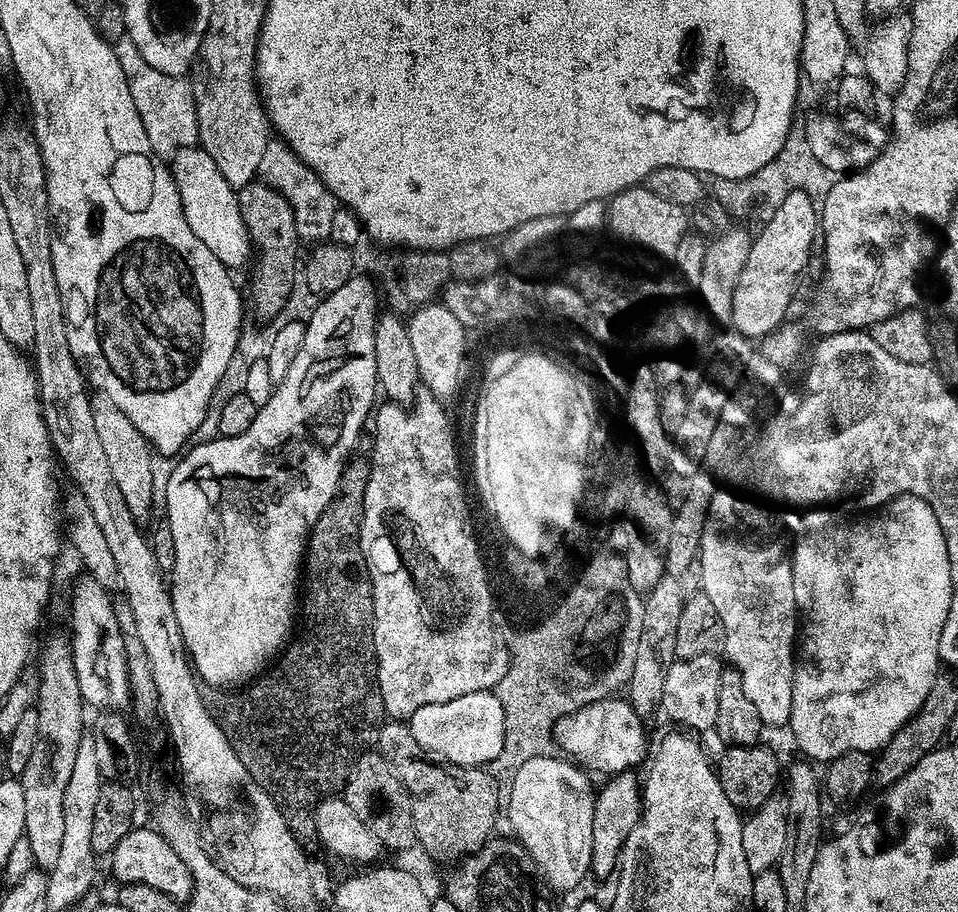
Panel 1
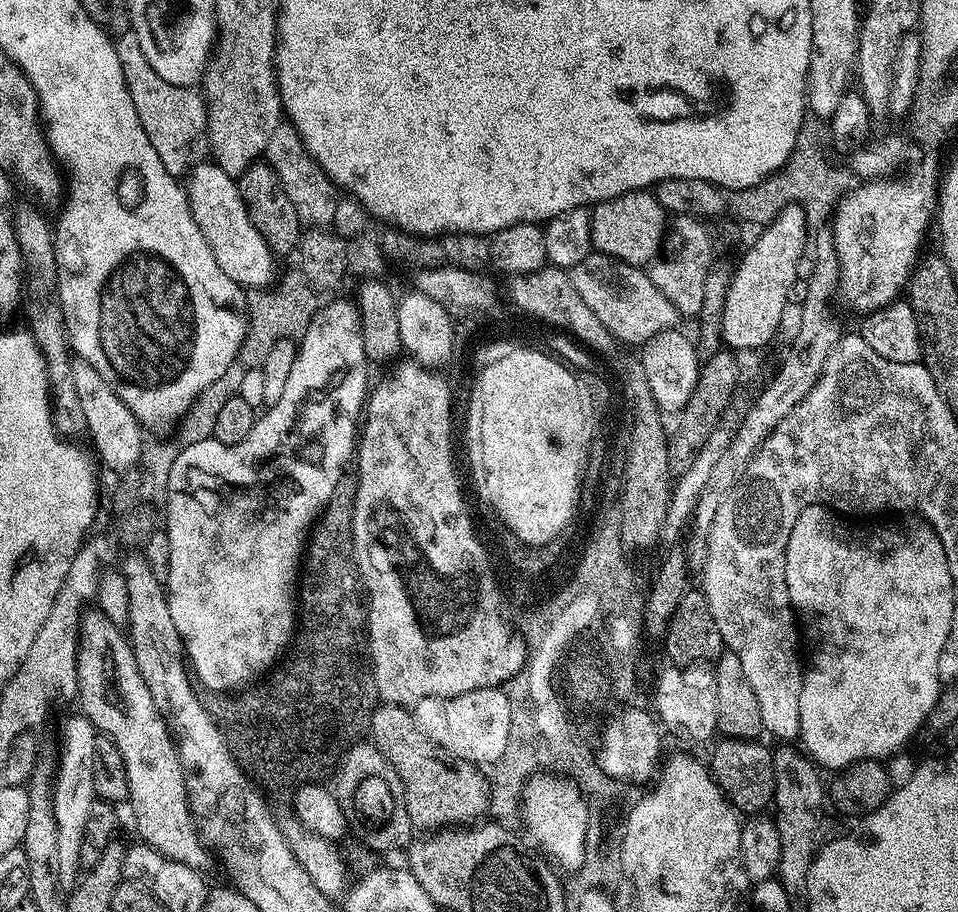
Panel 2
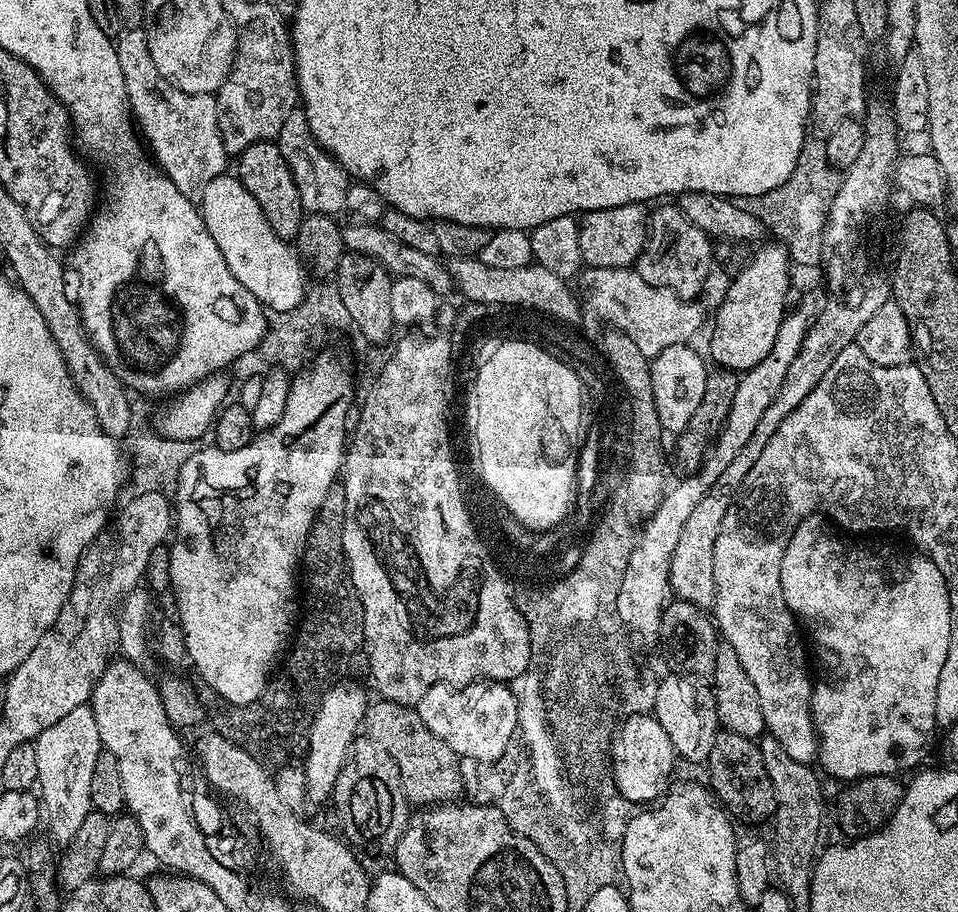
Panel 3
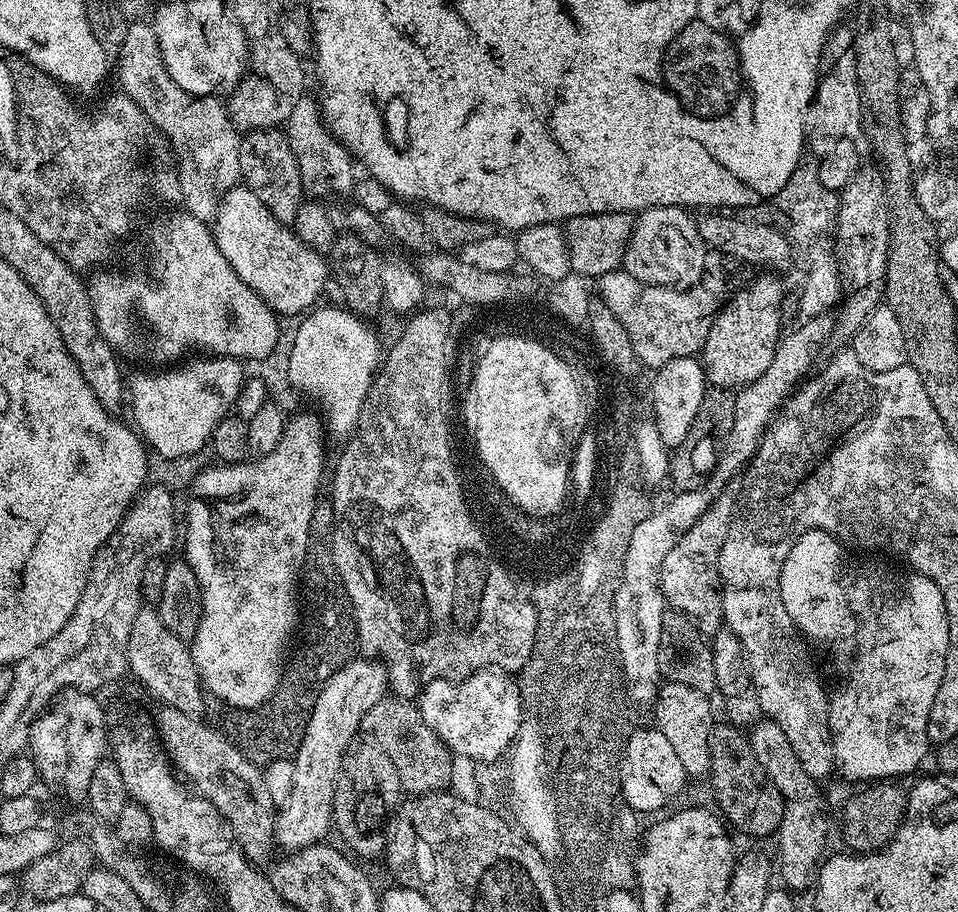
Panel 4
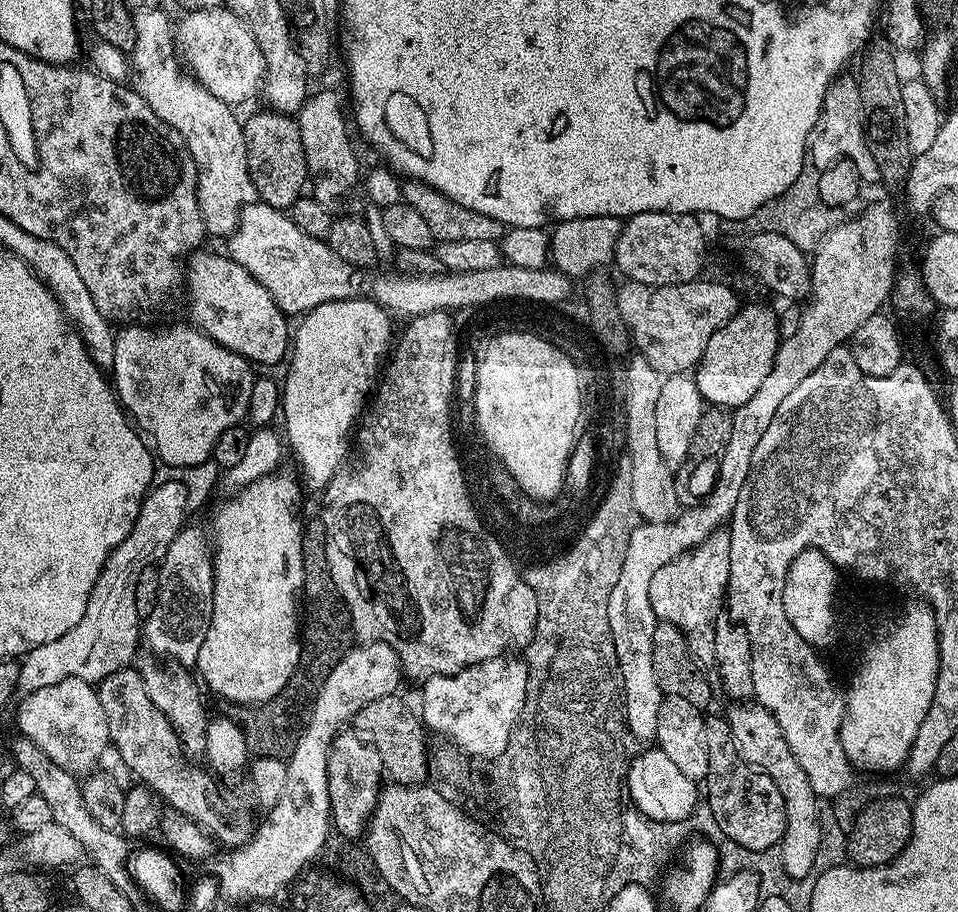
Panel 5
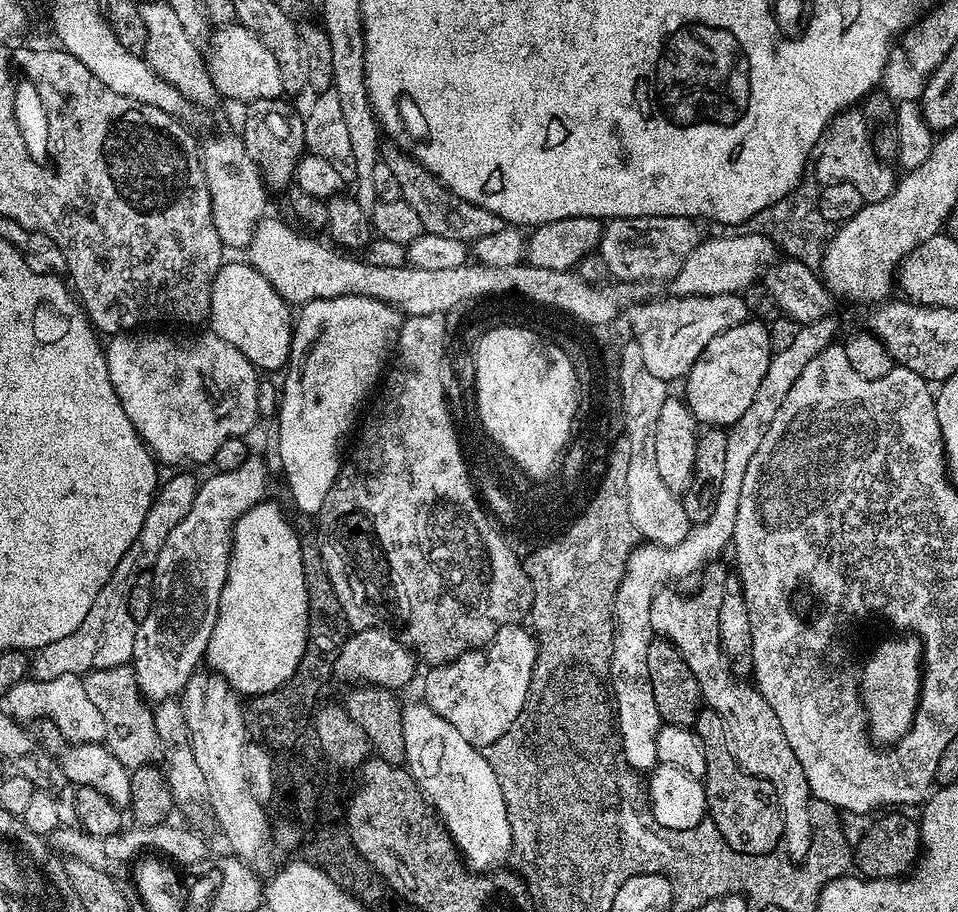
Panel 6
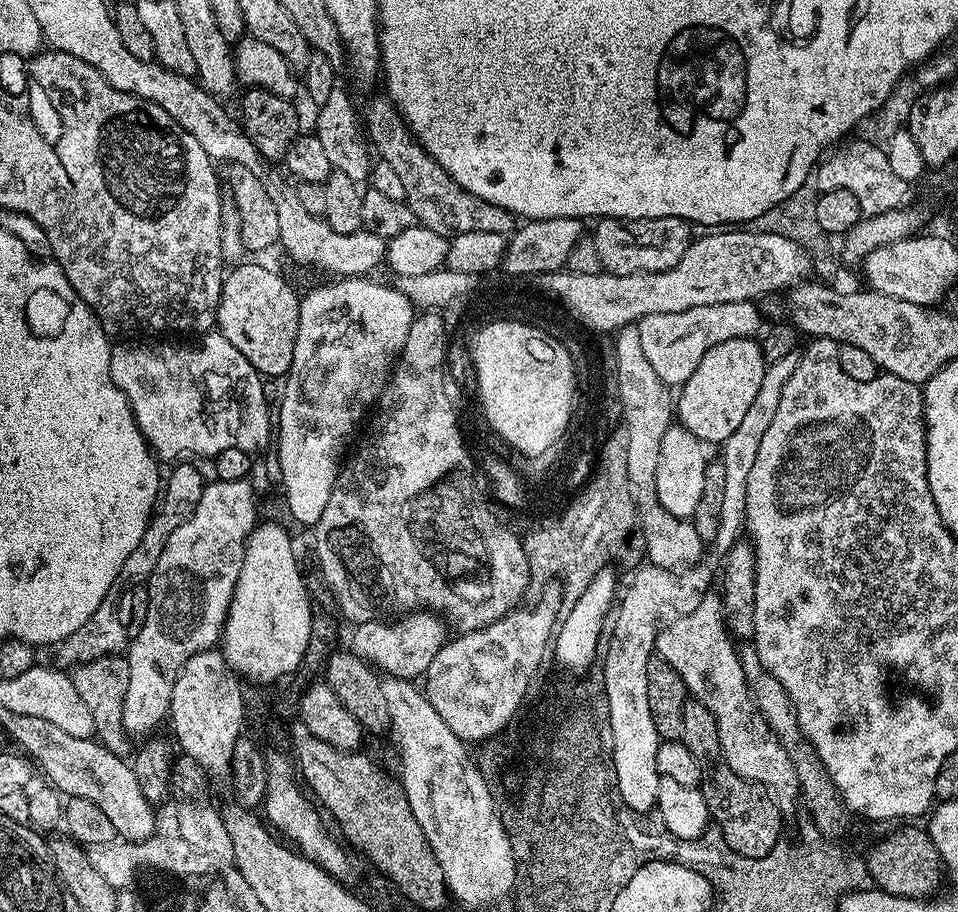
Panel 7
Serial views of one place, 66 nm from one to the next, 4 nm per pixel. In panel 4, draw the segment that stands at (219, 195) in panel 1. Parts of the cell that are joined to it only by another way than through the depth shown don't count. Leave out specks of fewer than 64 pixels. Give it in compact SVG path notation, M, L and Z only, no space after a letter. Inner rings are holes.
M231 188L220 200L214 221L218 250L234 266L234 274L262 297L273 312L284 316L307 313L330 284L330 264L321 253L296 237L289 225L278 222L274 214L249 188Z

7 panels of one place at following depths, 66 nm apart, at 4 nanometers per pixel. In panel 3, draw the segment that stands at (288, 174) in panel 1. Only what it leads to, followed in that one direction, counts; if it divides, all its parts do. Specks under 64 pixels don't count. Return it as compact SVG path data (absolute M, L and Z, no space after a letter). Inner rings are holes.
M302 110L292 112L290 118L282 122L282 130L274 143L282 150L282 158L286 158L290 174L294 174L294 186L298 186L298 198L302 198L305 213L339 217L346 206L346 190L350 183L348 171L316 141Z

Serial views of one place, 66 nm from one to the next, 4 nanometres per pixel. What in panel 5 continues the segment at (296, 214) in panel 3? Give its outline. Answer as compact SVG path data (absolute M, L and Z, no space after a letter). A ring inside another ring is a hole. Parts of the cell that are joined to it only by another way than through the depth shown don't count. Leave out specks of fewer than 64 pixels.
M263 111L256 112L249 120L243 121L246 166L250 170L257 197L270 206L288 210L295 200L305 195L304 183L308 184L310 180L310 169L306 162L306 154L302 150L302 134L289 113Z

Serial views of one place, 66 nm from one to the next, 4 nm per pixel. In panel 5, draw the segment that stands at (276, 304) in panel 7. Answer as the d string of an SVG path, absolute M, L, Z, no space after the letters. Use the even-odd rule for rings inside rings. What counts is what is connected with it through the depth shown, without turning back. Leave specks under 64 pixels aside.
M196 250L192 253L186 264L186 296L192 303L192 316L195 327L204 332L214 342L237 352L253 365L276 364L283 361L290 352L290 323L289 317L270 298L270 290L262 286L262 282L255 280L250 273L238 262L232 260L231 255L219 256L216 252Z

